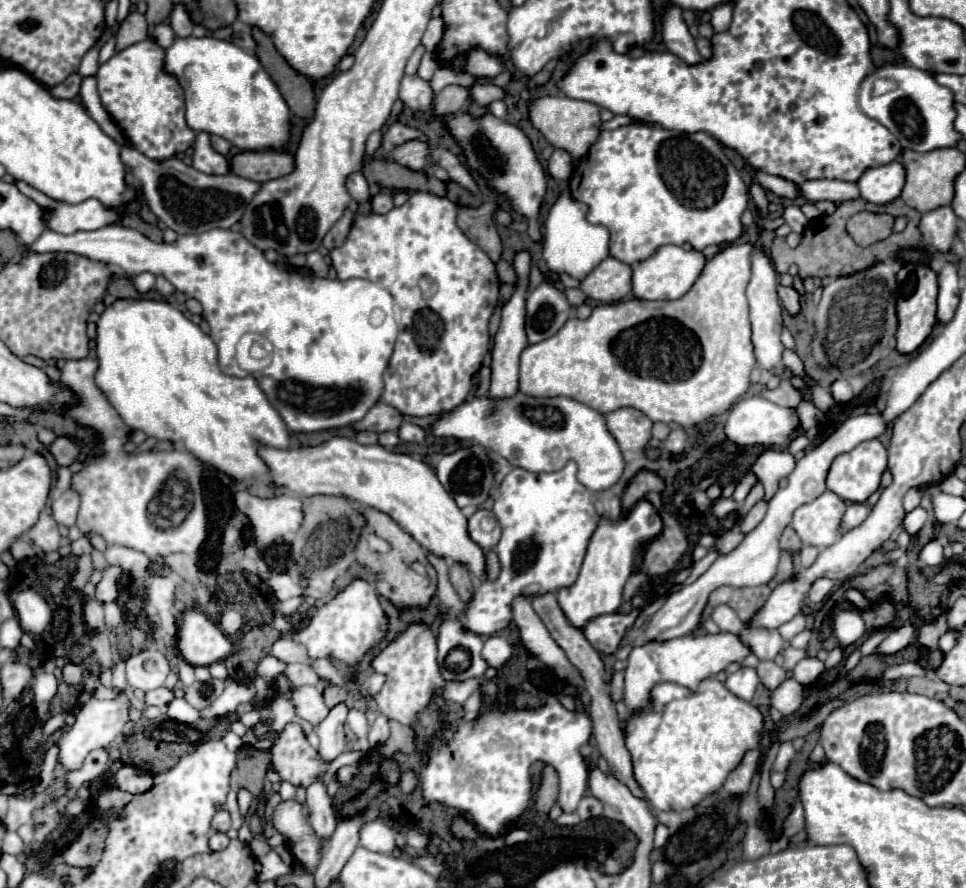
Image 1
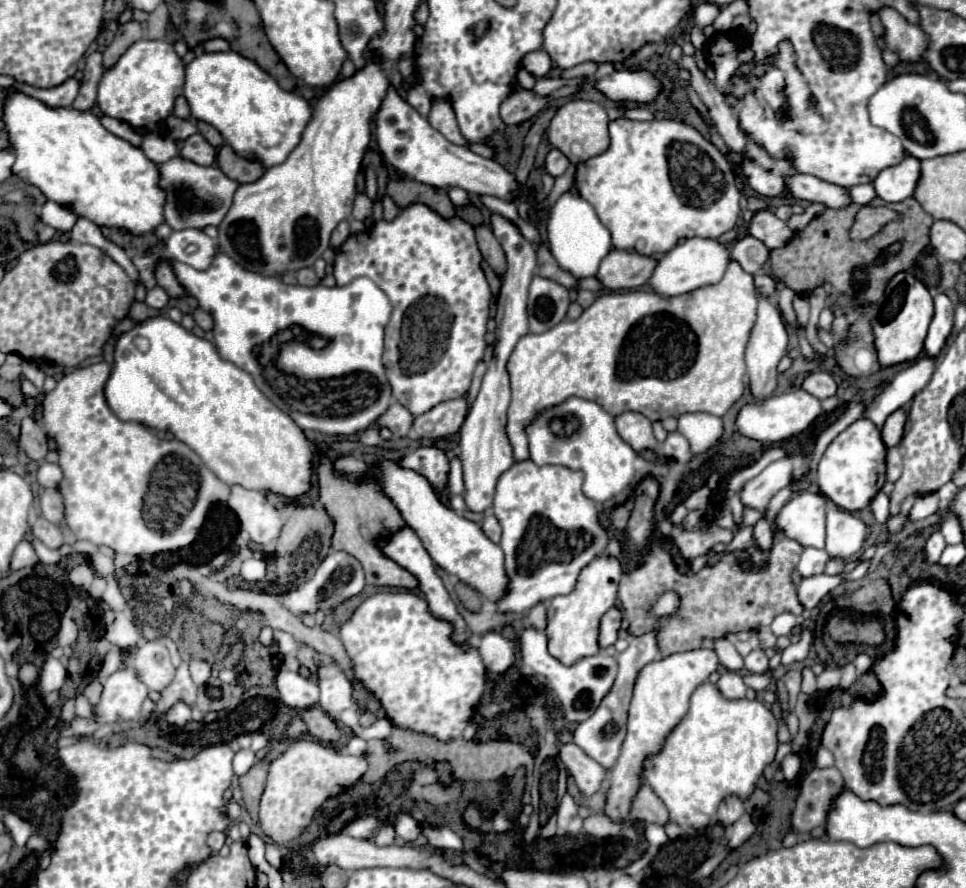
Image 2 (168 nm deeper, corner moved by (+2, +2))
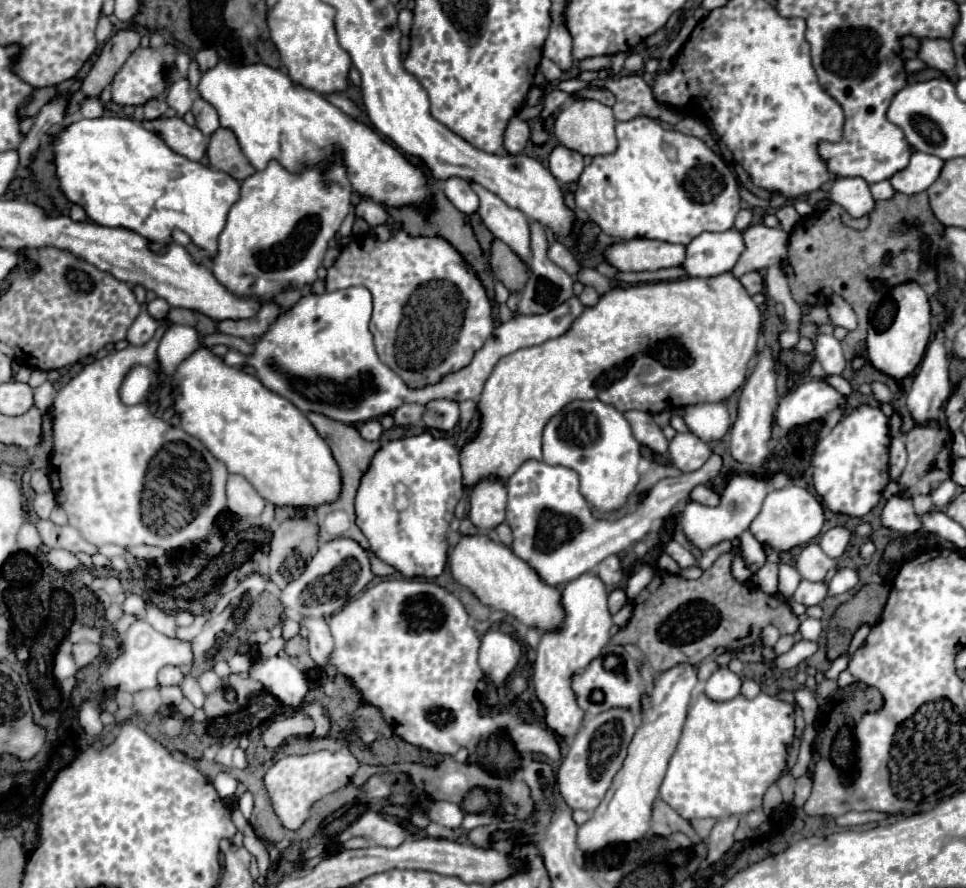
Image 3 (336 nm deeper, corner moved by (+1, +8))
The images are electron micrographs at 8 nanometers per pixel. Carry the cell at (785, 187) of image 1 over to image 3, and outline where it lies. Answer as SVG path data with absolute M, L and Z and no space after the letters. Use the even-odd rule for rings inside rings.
M835 177L829 189L829 199L841 205L851 217L863 217L875 205L869 185L861 177Z

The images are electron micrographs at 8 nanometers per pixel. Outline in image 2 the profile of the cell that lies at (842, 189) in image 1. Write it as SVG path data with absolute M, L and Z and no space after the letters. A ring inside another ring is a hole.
M866 183L866 185L856 185L856 187L850 187L850 195L852 195L852 201L858 203L858 205L868 205L874 197L876 197L876 189L872 183Z

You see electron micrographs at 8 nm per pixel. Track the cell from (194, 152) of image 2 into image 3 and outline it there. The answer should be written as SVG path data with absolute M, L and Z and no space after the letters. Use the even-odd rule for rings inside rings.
M157 119L157 121L143 121L143 127L149 131L159 131L161 139L171 147L175 153L191 159L201 161L207 151L207 137L197 129L187 125L183 119Z

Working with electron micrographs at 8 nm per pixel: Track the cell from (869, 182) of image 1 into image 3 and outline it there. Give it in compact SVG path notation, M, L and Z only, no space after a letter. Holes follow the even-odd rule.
M913 151L909 165L903 171L897 171L889 181L899 193L905 193L905 195L921 193L929 189L931 183L939 177L941 167L943 167L943 159Z

